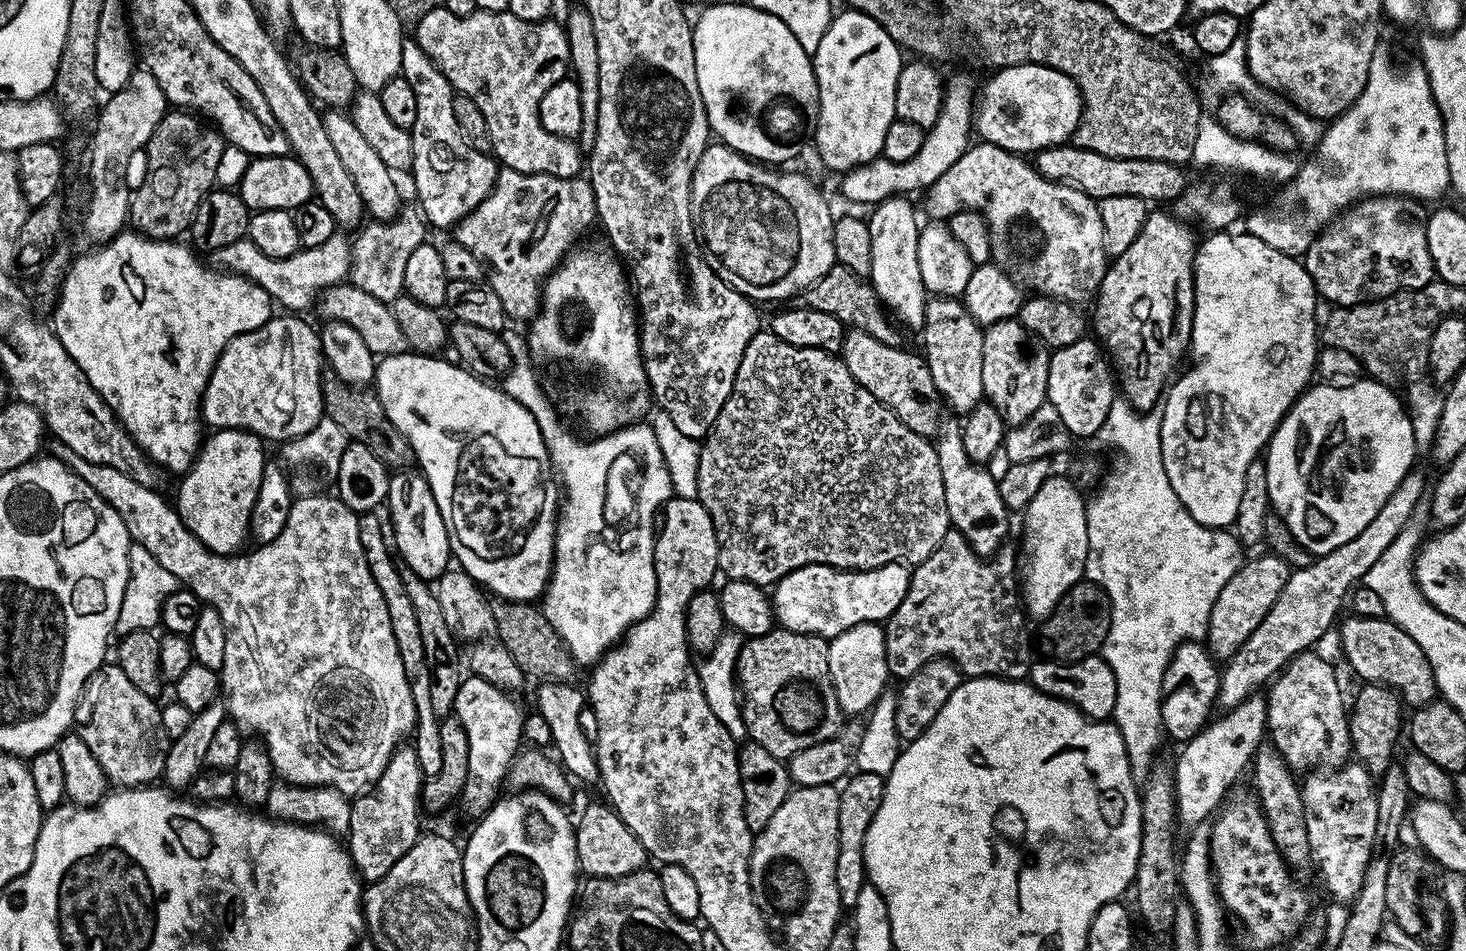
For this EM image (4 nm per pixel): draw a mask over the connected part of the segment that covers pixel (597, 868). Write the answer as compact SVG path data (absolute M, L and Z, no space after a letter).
M607 803L588 804L584 813L574 824L576 830L576 863L585 877L601 876L602 878L618 878L649 863L648 851L634 838L634 834L622 822L622 818Z

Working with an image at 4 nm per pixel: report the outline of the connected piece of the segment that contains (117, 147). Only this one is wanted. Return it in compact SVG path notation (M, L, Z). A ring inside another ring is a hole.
M143 66L133 70L126 86L122 86L122 90L111 93L107 99L104 109L102 109L103 104L99 109L100 117L98 117L99 112L95 117L96 130L92 134L92 149L88 152L88 184L92 187L92 193L88 196L88 209L84 212L84 232L96 246L107 244L112 237L125 231L132 211L130 184L128 188L128 167L132 164L132 155L139 148L140 151L147 149L148 139L152 137L158 122L162 122L165 112L170 108L166 94L162 94L162 86L158 86L158 78L154 78L154 74L150 74Z

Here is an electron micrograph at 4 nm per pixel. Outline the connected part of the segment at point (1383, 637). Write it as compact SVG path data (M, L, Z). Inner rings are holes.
M1345 615L1339 621L1340 648L1348 664L1364 684L1385 684L1400 696L1409 709L1415 710L1437 699L1434 670L1418 642L1387 618ZM1345 619L1345 620L1344 620ZM1344 620L1344 621L1343 621Z

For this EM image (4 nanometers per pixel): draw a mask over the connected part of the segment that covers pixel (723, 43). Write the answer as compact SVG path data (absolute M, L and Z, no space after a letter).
M751 3L744 4L712 4L700 17L695 17L692 24L692 45L694 46L694 66L698 74L698 90L702 94L704 109L708 115L709 129L714 133L719 143L732 148L739 156L747 156L753 162L764 166L780 166L785 163L784 152L780 148L766 146L762 138L754 130L756 120L752 116L744 116L744 112L732 112L732 96L740 96L740 100L752 100L756 108L762 108L766 98L777 97L781 94L800 100L814 119L818 118L820 99L818 98L818 82L816 71L812 69L812 57L809 52L802 50L798 38L790 34L786 22L782 18L774 18L774 14L766 14L752 7Z

